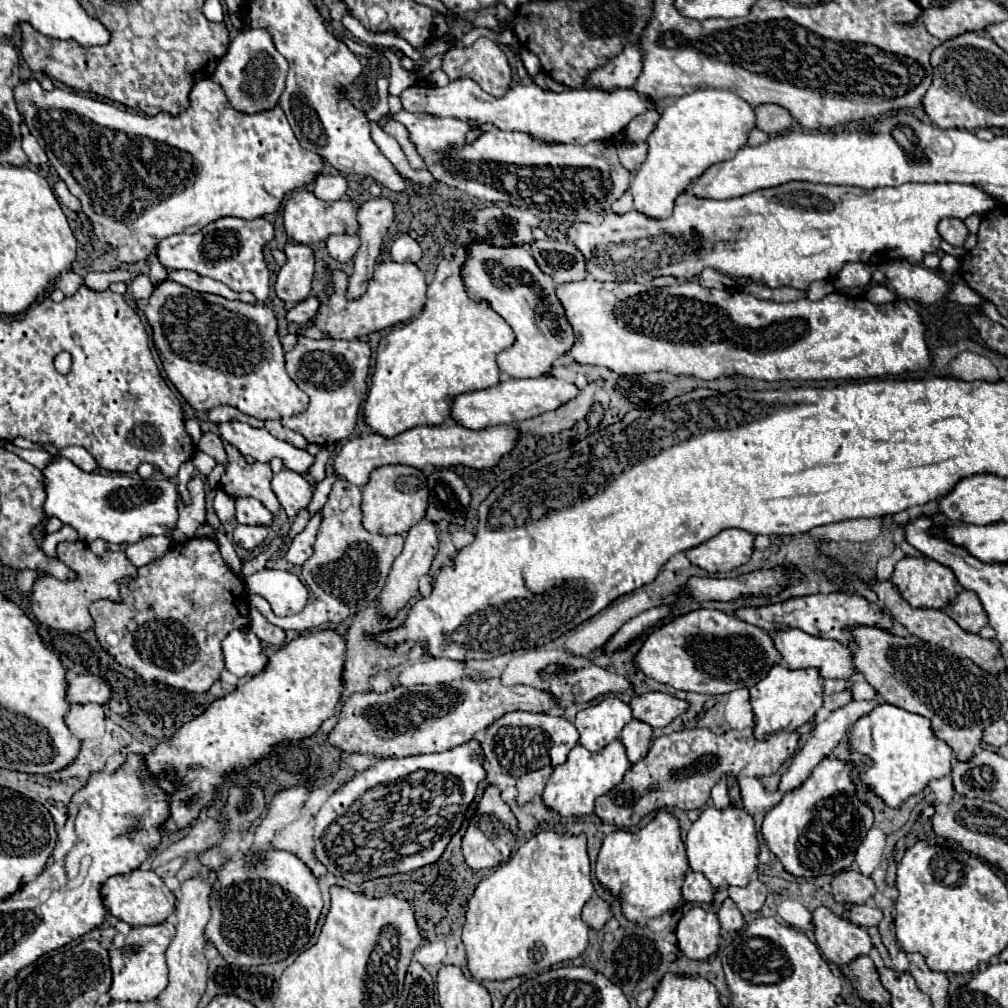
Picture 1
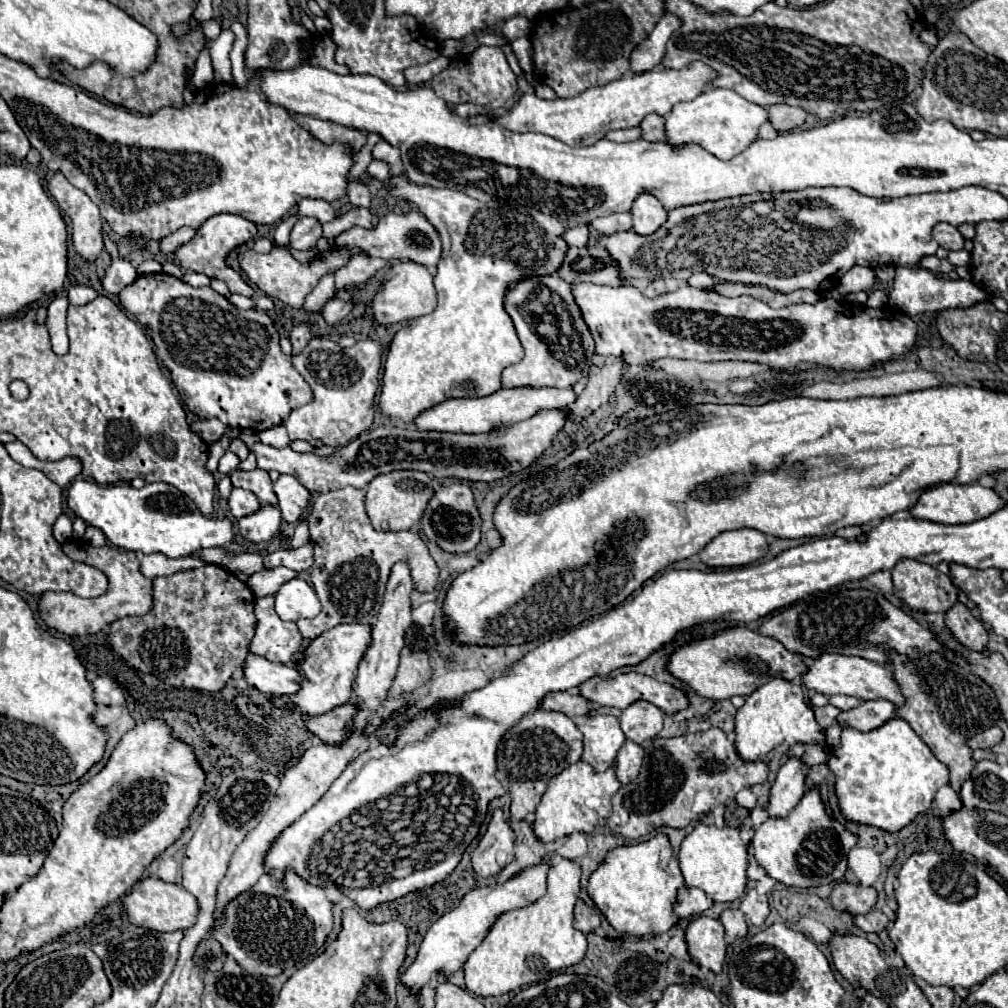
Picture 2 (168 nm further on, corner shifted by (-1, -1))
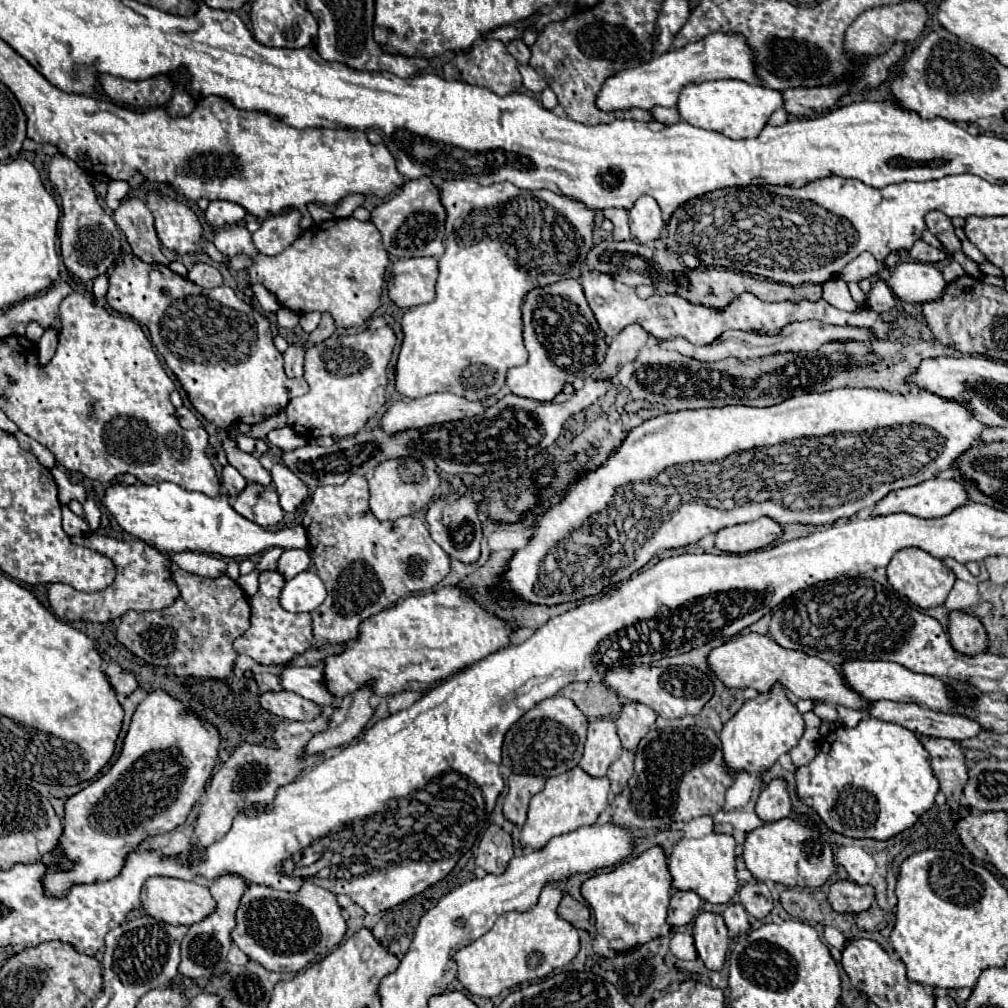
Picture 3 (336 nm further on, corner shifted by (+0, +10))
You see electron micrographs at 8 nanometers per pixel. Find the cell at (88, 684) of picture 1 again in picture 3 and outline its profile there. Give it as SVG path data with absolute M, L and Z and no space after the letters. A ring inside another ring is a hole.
M109 663L107 669L105 669L105 673L107 673L109 681L113 683L113 687L115 687L115 691L119 695L131 695L139 687L135 675L129 673L129 671L125 671L119 663Z

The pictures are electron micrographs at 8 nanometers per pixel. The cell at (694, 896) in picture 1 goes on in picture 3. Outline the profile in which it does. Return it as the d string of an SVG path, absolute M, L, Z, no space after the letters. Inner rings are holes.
M675 891L671 895L667 923L671 927L689 925L693 921L693 917L699 913L701 905L703 905L703 901L695 891Z

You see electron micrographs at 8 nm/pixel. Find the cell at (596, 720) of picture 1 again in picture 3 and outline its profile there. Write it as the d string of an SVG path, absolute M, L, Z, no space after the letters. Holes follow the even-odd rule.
M589 719L589 735L579 767L591 777L603 777L609 765L619 759L621 751L615 723L611 719Z

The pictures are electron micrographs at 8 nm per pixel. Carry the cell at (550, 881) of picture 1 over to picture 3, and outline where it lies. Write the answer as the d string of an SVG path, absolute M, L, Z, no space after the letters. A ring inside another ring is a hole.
M549 883L539 895L539 903L527 913L505 913L501 915L493 929L487 931L477 941L455 951L453 959L457 963L457 979L461 985L477 997L497 997L501 991L541 981L555 969L565 967L575 953L579 953L579 935L571 923L557 917L557 905L561 901L561 891L557 883Z

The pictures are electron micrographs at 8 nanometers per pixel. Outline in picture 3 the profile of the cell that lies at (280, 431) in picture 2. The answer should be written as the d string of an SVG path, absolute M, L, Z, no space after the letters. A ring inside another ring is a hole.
M283 427L281 431L271 431L269 435L267 435L267 441L271 443L271 445L275 445L275 447L279 447L281 451L293 451L293 449L297 449L297 447L305 447L307 445L307 439L305 437L301 437L301 435L297 435L291 427Z

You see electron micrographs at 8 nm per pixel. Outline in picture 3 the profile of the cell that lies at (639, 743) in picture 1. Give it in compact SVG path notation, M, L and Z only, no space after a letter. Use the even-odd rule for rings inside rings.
M623 751L621 757L609 767L607 771L607 779L611 781L611 793L617 795L623 791L623 787L627 785L629 777L633 775L633 751Z

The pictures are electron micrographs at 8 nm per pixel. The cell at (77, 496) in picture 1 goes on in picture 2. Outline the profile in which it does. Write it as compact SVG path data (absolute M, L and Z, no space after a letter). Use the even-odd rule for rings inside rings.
M74 480L68 488L68 510L86 522L86 526L100 528L104 536L118 548L134 550L134 552L162 552L168 558L190 556L198 548L224 548L232 540L232 524L230 520L212 520L200 514L194 502L182 494L176 486L166 482L152 482L144 488L134 488L132 484L96 484L94 480Z

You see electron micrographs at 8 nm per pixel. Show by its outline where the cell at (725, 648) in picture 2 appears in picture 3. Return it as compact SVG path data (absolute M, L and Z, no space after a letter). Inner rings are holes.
M747 633L735 639L729 639L725 645L717 647L709 655L709 665L717 673L717 677L727 685L727 687L753 687L761 693L767 693L773 689L775 683L781 683L785 691L793 693L799 699L811 699L811 701L821 701L829 705L843 705L855 711L867 711L871 703L863 699L857 691L849 687L841 671L823 659L805 655L803 651L791 651L785 649L769 635L759 635L759 633Z

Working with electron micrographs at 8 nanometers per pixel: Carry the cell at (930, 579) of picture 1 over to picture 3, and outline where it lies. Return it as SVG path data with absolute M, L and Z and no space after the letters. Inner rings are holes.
M907 547L907 549L901 549L895 553L891 563L887 565L887 579L897 593L905 595L913 605L917 605L921 609L943 605L955 583L953 571L949 567L945 567L945 563L941 559L937 559L917 547Z

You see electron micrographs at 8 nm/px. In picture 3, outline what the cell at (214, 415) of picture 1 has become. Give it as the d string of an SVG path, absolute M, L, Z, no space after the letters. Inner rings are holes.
M177 407L177 409L175 409L175 417L177 417L177 421L179 421L179 425L181 425L183 429L201 427L201 421L199 421L189 409L185 409L185 407Z

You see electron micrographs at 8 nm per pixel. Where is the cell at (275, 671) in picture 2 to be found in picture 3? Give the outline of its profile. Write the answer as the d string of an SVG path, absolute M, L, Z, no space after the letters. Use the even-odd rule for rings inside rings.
M321 665L315 667L285 667L281 687L293 691L321 707L333 707L335 697L329 693Z

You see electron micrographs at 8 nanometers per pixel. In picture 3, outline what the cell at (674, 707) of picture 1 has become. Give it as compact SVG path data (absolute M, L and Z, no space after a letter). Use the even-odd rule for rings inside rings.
M629 703L623 707L621 715L615 719L617 723L617 735L621 739L623 749L633 751L639 741L647 735L647 731L653 727L657 713L651 707L645 707L641 703Z

